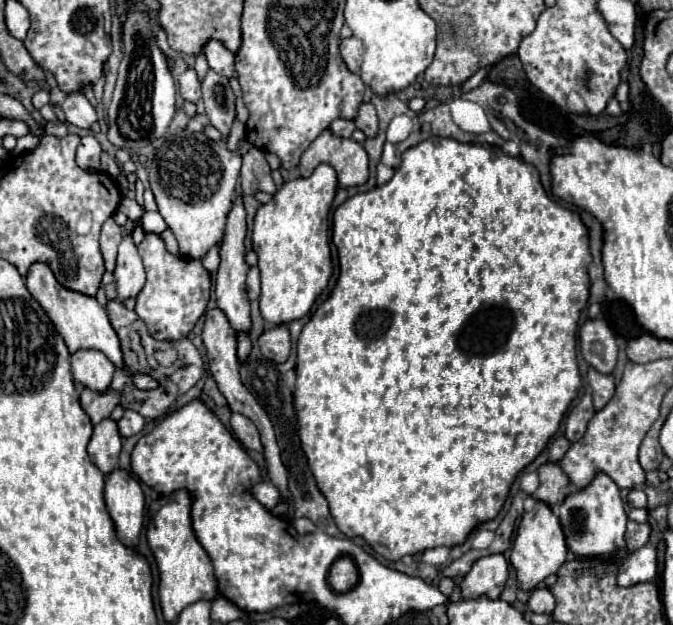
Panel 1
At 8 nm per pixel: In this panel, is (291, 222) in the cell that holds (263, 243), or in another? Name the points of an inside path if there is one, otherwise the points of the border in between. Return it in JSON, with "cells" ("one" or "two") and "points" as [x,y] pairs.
{"cells":"one","points":[[262,238]]}

